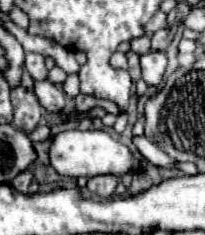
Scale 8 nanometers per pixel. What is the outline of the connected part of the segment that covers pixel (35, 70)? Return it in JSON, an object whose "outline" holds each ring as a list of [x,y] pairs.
{"outline":[[[26,53],[26,71],[32,75],[34,81],[44,81],[48,71],[44,65],[44,57],[38,53]]]}

